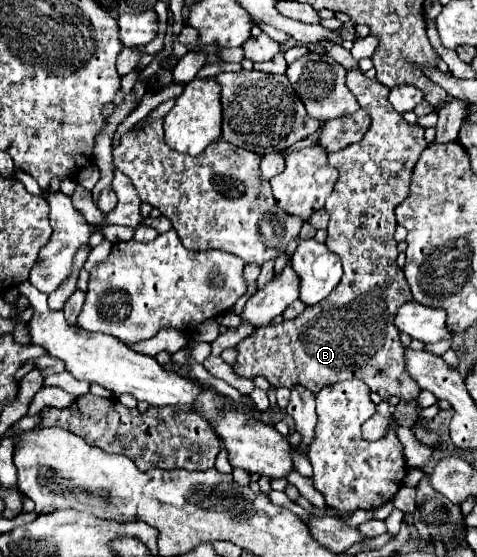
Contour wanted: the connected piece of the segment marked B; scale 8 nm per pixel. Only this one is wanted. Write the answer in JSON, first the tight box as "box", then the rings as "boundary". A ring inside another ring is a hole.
{"box":[234,68,428,402],"boundary":[[[360,68],[348,72],[346,86],[356,96],[360,108],[364,108],[370,114],[372,122],[360,142],[328,154],[328,164],[334,166],[340,172],[340,176],[334,186],[334,192],[326,200],[326,210],[330,214],[326,246],[340,256],[344,276],[328,298],[314,306],[308,306],[298,318],[284,320],[276,326],[268,324],[256,328],[248,338],[244,338],[236,346],[238,362],[234,370],[244,378],[264,376],[274,386],[292,388],[292,384],[302,384],[314,394],[328,384],[358,378],[366,382],[368,388],[372,392],[378,392],[382,398],[398,396],[400,400],[410,402],[416,400],[420,388],[404,370],[404,346],[400,342],[400,332],[394,326],[396,310],[404,302],[412,300],[404,272],[396,264],[398,250],[394,230],[398,222],[394,210],[396,206],[400,206],[400,202],[404,202],[404,198],[408,198],[412,170],[428,144],[424,140],[424,128],[420,128],[418,124],[408,124],[398,112],[392,110],[392,104],[388,102],[390,88],[384,88],[384,84],[380,84],[374,78],[366,78]]]}

